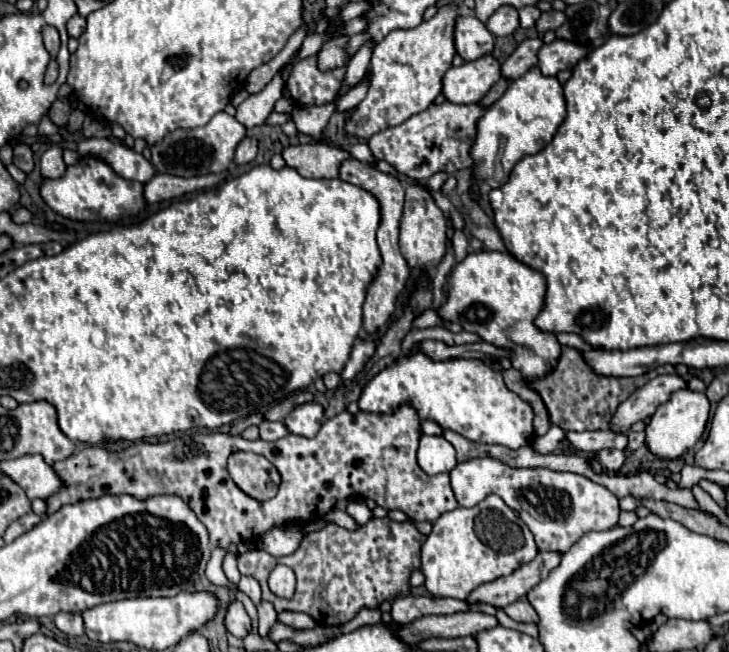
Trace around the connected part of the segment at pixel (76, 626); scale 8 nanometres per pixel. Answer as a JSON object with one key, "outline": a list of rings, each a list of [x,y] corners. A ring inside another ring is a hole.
{"outline":[[[62,611],[54,617],[54,621],[56,621],[56,627],[66,635],[82,635],[84,633],[84,619],[80,613]]]}

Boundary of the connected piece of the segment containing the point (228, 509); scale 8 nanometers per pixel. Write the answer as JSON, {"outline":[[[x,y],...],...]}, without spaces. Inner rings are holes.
{"outline":[[[404,403],[392,413],[366,413],[360,411],[356,415],[342,411],[334,419],[324,421],[320,433],[312,439],[300,437],[300,435],[286,435],[274,443],[268,441],[248,441],[244,437],[232,437],[226,433],[188,433],[184,437],[166,441],[166,443],[134,443],[124,451],[108,453],[104,447],[94,445],[86,447],[74,455],[70,455],[64,461],[58,461],[54,465],[54,471],[64,481],[62,491],[58,495],[52,495],[48,499],[48,513],[56,513],[62,505],[72,505],[86,499],[96,499],[104,495],[132,495],[136,499],[148,499],[154,495],[178,495],[184,503],[190,505],[190,509],[196,513],[196,517],[204,523],[210,537],[210,547],[222,547],[228,549],[230,545],[238,543],[254,543],[264,533],[268,533],[274,527],[284,525],[306,525],[314,519],[320,519],[328,515],[336,501],[340,499],[374,499],[384,509],[400,509],[408,517],[416,521],[436,521],[442,513],[452,511],[458,507],[456,497],[450,487],[450,475],[426,475],[422,467],[416,461],[418,443],[422,437],[420,431],[420,415],[410,405]],[[234,451],[252,451],[258,455],[264,455],[282,475],[280,491],[270,501],[256,501],[248,497],[240,487],[232,481],[228,473],[228,457]]]}

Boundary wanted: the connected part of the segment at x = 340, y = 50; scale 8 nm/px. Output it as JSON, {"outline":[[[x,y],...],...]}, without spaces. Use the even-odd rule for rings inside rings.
{"outline":[[[348,37],[332,39],[320,49],[320,53],[318,53],[320,69],[332,69],[332,67],[340,67],[346,63],[346,51],[344,51],[346,41],[348,41]]]}

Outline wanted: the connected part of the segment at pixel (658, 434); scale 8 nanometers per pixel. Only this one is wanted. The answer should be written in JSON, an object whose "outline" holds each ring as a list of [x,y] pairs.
{"outline":[[[680,389],[680,391],[672,393],[670,399],[656,409],[650,423],[646,425],[646,447],[648,447],[648,451],[662,461],[680,459],[702,437],[702,433],[706,429],[708,413],[710,413],[710,403],[708,403],[704,393],[696,393],[690,389]]]}

